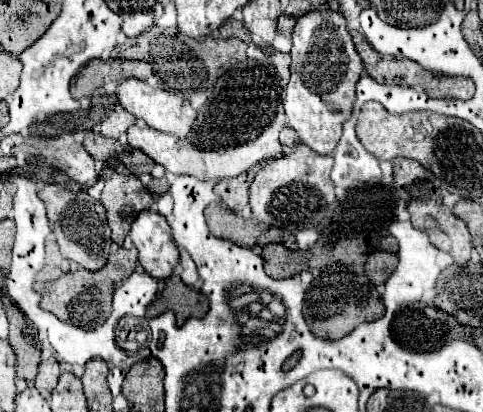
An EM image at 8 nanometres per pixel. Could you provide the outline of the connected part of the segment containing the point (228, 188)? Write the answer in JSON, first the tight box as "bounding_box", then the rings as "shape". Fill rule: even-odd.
{"bounding_box":[215,171,253,211],"shape":[[[247,171],[239,177],[233,177],[233,179],[221,179],[217,185],[215,185],[215,193],[225,201],[225,205],[231,209],[231,211],[241,211],[247,201],[249,201],[249,195],[247,195],[247,189],[249,189],[249,183],[251,183],[253,177],[247,175]]]}

